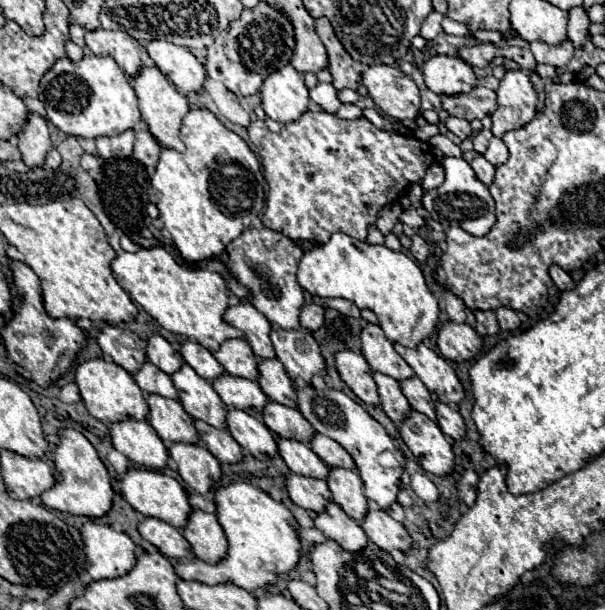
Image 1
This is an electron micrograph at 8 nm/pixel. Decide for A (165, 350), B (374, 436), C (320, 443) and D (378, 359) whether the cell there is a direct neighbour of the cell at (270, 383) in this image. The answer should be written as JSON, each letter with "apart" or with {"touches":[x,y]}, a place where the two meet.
{"A":"apart","B":{"touches":[296,396]},"C":"apart","D":"apart"}

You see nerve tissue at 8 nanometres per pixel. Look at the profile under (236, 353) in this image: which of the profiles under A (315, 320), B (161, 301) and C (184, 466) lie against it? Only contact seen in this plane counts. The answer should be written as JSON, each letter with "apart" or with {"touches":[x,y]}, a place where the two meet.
{"A":"apart","B":{"touches":[227,339]},"C":"apart"}

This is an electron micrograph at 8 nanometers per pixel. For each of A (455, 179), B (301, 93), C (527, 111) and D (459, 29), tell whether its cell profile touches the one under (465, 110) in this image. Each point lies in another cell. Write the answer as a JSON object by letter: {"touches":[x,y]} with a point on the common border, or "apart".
{"A":"apart","B":"apart","C":{"touches":[496,103]},"D":"apart"}

